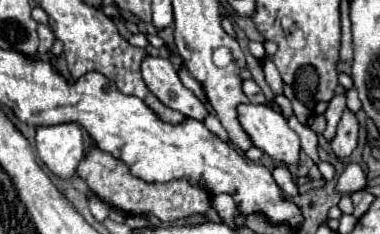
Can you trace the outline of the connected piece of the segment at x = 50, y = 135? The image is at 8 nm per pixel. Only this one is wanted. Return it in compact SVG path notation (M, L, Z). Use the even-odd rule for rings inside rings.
M75 122L39 126L35 148L43 164L59 178L75 176L75 166L83 158L83 132Z

